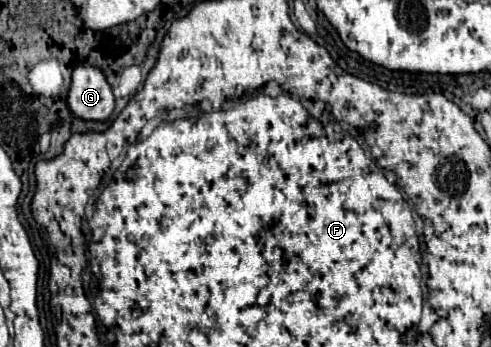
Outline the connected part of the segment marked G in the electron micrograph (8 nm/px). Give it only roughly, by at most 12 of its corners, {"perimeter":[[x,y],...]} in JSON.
{"perimeter":[[74,67],[68,105],[80,119],[108,119],[114,93],[104,71]]}

